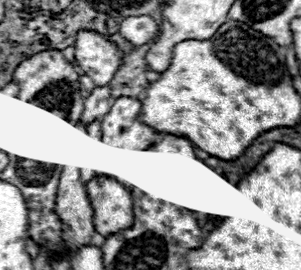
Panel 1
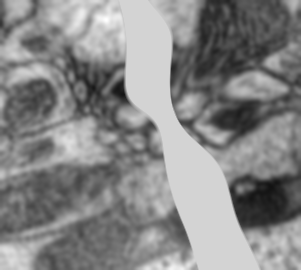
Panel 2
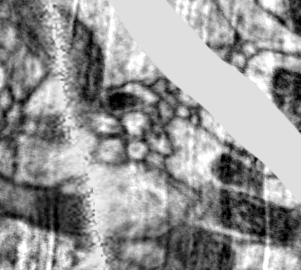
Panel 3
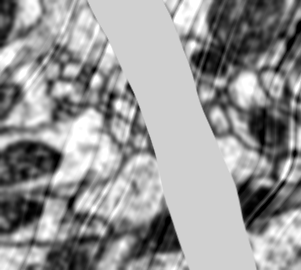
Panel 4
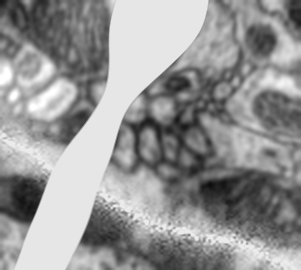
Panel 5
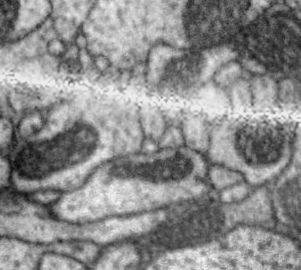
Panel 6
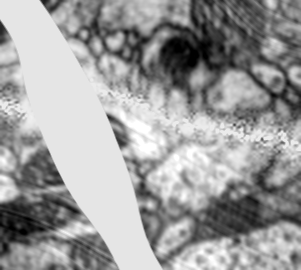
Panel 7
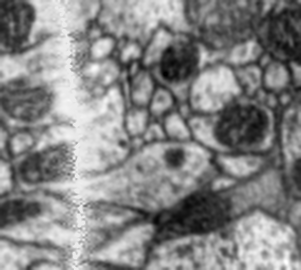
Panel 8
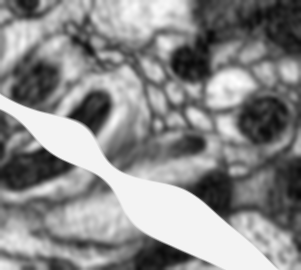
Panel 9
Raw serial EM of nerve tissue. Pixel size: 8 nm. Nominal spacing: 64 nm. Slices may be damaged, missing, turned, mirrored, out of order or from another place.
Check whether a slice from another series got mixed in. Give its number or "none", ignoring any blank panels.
1

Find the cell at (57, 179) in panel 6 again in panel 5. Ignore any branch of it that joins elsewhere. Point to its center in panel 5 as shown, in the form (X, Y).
(246, 149)

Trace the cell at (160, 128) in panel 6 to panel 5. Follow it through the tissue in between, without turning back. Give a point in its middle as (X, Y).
(196, 140)

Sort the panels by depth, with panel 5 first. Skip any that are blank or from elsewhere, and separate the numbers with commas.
5, 2, 3, 7, 4, 8, 9, 6

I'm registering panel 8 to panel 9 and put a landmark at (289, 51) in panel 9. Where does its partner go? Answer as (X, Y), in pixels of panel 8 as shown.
(276, 59)

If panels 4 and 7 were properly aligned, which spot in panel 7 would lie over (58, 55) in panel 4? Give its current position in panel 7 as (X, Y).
(92, 28)

